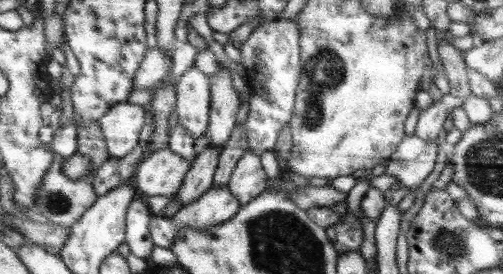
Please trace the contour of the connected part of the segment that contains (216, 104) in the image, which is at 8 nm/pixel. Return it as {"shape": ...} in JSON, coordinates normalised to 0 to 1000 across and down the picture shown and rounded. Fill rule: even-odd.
{"shape":[[[437,234],[437,255],[416,274],[419,383],[414,471],[416,522],[445,529],[453,518],[461,467],[469,460],[469,420],[479,387],[477,354],[465,325],[457,259]]]}

